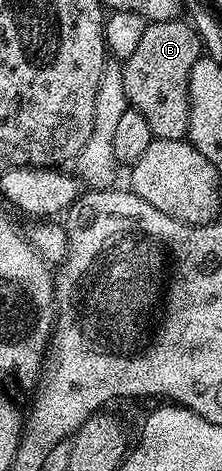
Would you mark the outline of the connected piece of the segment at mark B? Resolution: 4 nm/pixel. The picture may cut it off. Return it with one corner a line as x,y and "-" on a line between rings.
182,18
166,19
156,23
148,22
145,33
141,37
133,57
122,60
123,80
127,102
136,111
140,111
149,121
152,136
157,139
187,139
189,129
189,77
193,73
193,65
201,58
205,51
205,43
193,28
182,23

